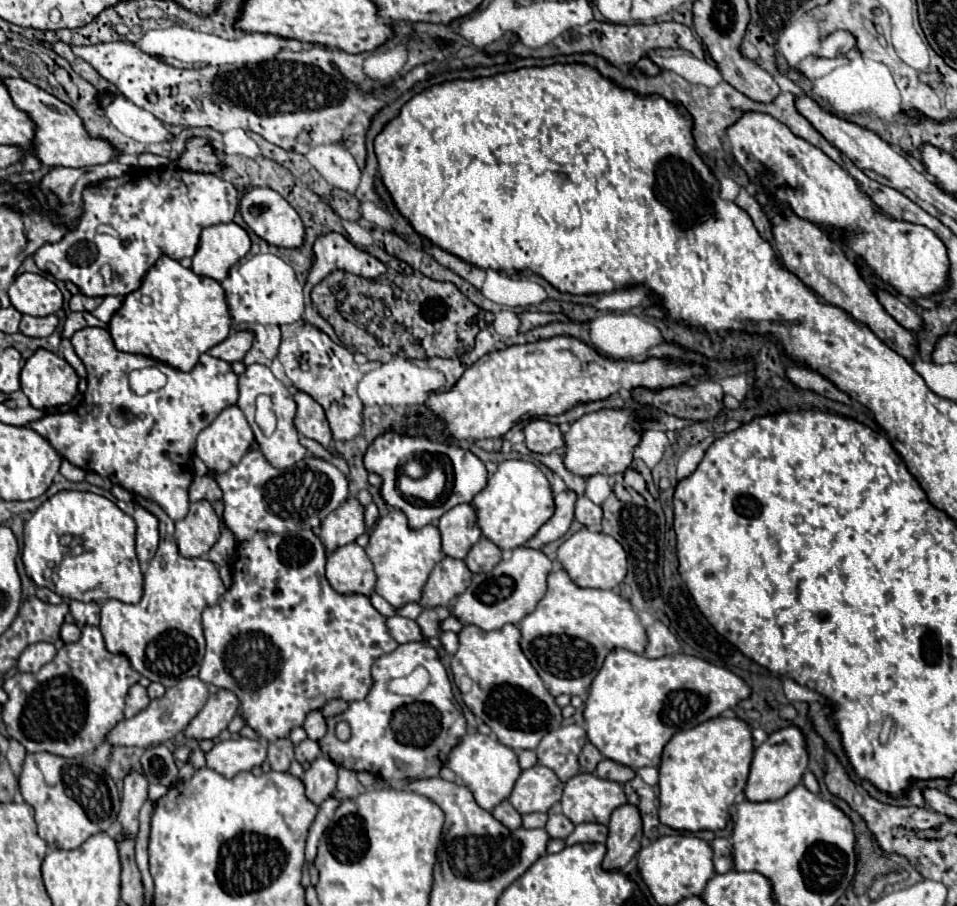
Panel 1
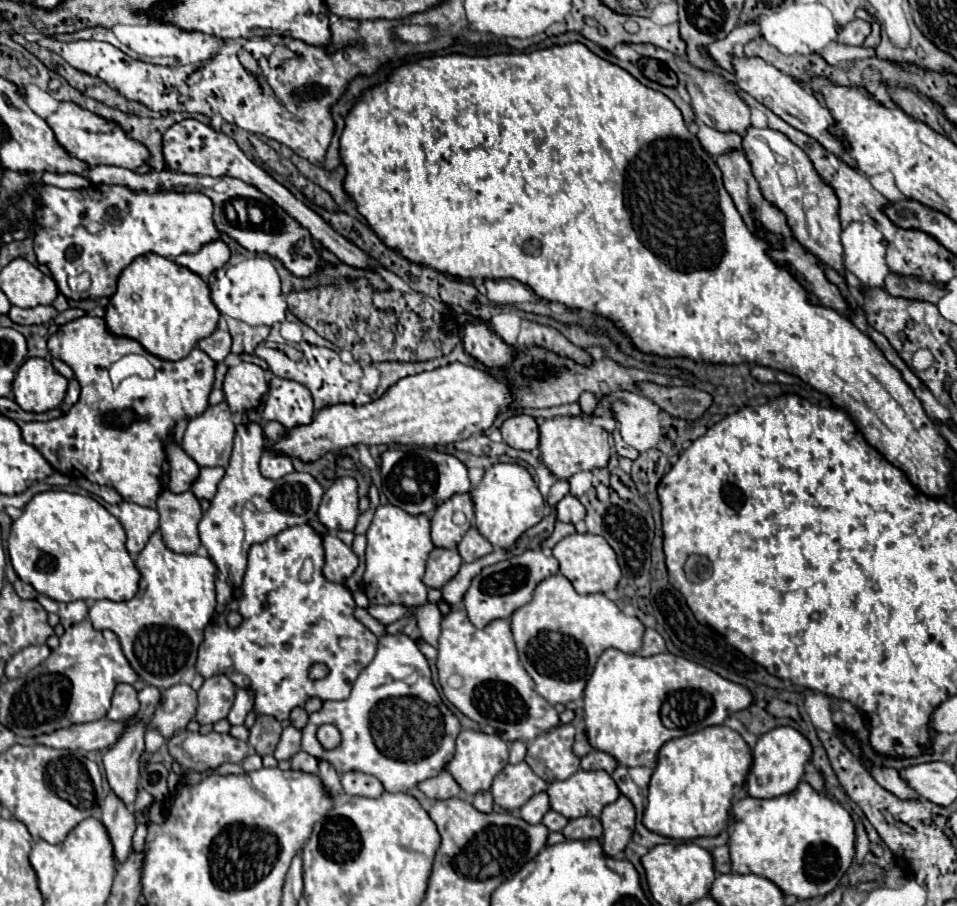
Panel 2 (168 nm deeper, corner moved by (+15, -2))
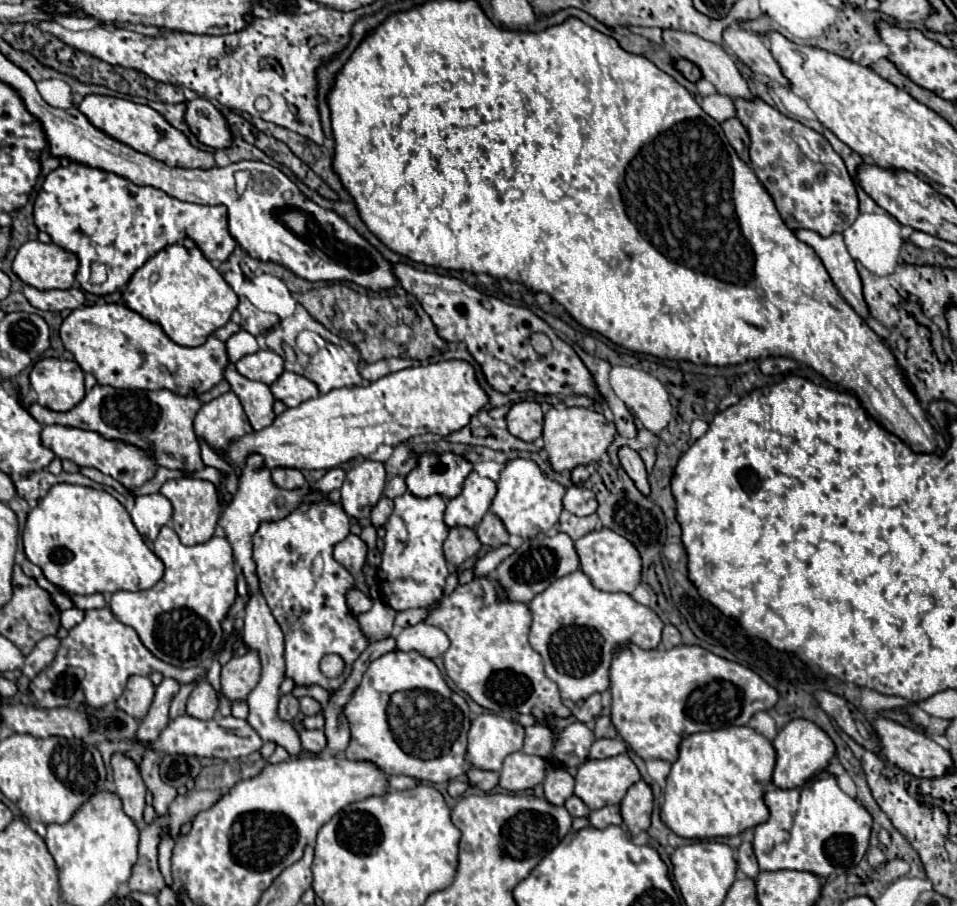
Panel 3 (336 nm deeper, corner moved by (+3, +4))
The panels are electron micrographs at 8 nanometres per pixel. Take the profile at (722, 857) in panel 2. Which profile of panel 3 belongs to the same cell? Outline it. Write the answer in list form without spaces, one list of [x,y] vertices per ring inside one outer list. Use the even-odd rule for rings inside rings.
[[[742,842],[742,846],[736,848],[736,862],[738,862],[738,868],[750,878],[756,878],[760,874],[760,868],[758,868],[750,842]]]

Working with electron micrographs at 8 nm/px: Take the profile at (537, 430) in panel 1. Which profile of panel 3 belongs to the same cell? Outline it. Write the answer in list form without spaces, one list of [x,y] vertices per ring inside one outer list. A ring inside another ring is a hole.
[[[516,402],[512,404],[510,412],[506,414],[508,422],[508,432],[514,434],[520,440],[534,442],[536,438],[542,436],[542,424],[544,424],[544,414],[538,402]]]

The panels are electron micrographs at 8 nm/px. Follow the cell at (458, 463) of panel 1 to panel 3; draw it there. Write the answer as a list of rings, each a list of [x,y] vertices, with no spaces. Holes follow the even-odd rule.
[[[452,452],[422,454],[418,458],[418,466],[406,476],[406,484],[414,496],[426,498],[440,494],[450,500],[462,492],[464,480],[470,472],[472,464],[464,456],[456,456]]]

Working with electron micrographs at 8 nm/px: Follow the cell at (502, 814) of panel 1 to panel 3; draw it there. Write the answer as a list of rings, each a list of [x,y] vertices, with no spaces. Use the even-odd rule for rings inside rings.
[[[468,768],[468,772],[466,772],[466,776],[468,776],[468,780],[474,784],[474,786],[478,786],[480,790],[484,790],[484,792],[490,792],[496,784],[498,784],[498,774],[496,772],[488,772],[488,770],[480,770],[480,768]]]

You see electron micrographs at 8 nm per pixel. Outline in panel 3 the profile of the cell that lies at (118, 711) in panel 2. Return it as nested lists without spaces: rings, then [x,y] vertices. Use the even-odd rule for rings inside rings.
[[[130,676],[124,694],[116,700],[118,708],[122,708],[126,714],[142,720],[148,714],[148,708],[152,706],[156,686],[148,676]]]

